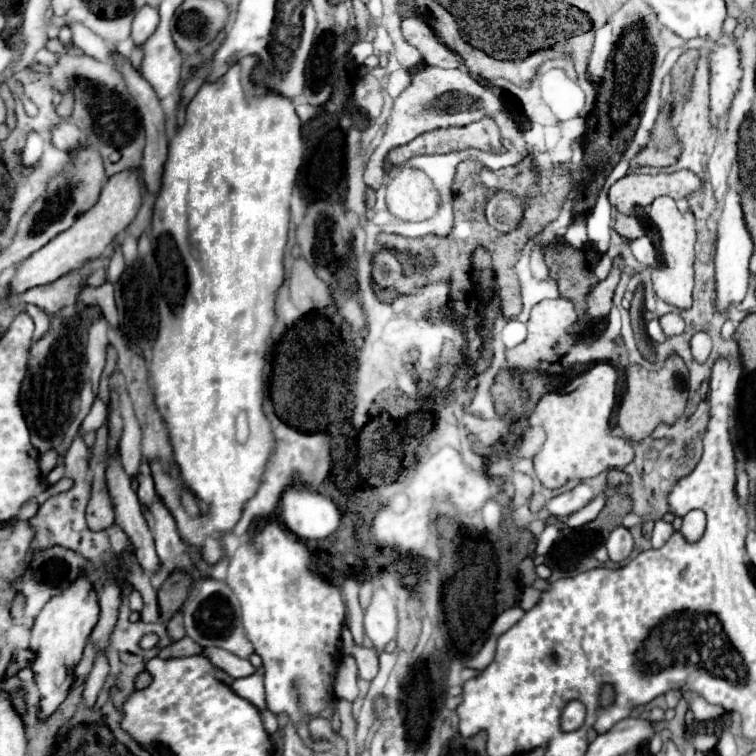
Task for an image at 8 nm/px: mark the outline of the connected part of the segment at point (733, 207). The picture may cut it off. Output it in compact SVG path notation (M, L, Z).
M739 178L730 185L724 209L718 221L718 243L716 243L716 255L714 255L714 283L716 283L716 309L726 311L730 305L736 305L744 299L748 283L750 283L750 271L748 261L754 251L754 241L748 231L744 211L742 211L742 192L747 188L742 185Z

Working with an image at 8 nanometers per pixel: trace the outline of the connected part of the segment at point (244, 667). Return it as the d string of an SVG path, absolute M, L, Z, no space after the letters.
M218 647L204 649L204 655L214 663L214 667L220 667L220 669L226 671L228 675L232 675L234 679L238 679L238 677L248 677L248 675L252 675L252 673L256 671L248 659L242 659L242 657L238 657L238 655L228 653L228 651L220 651Z

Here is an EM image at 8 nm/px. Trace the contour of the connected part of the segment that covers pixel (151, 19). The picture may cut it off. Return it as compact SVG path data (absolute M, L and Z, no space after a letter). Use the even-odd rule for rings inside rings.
M144 5L136 11L134 21L132 21L132 39L136 45L142 45L144 39L148 39L148 35L152 35L152 31L156 31L158 27L158 9Z

